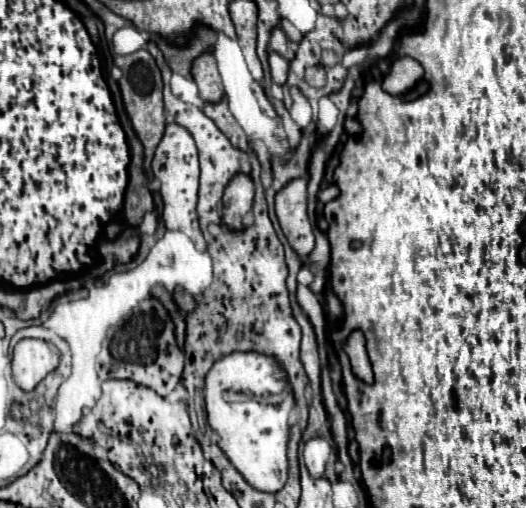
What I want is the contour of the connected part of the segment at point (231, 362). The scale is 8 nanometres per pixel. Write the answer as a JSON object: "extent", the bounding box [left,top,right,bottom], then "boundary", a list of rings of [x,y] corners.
{"extent":[205,352,295,492],"boundary":[[[233,352],[219,358],[205,380],[205,404],[209,424],[219,434],[219,448],[243,478],[263,492],[281,490],[289,470],[289,414],[295,396],[287,372],[275,364],[275,358],[259,352]]]}

